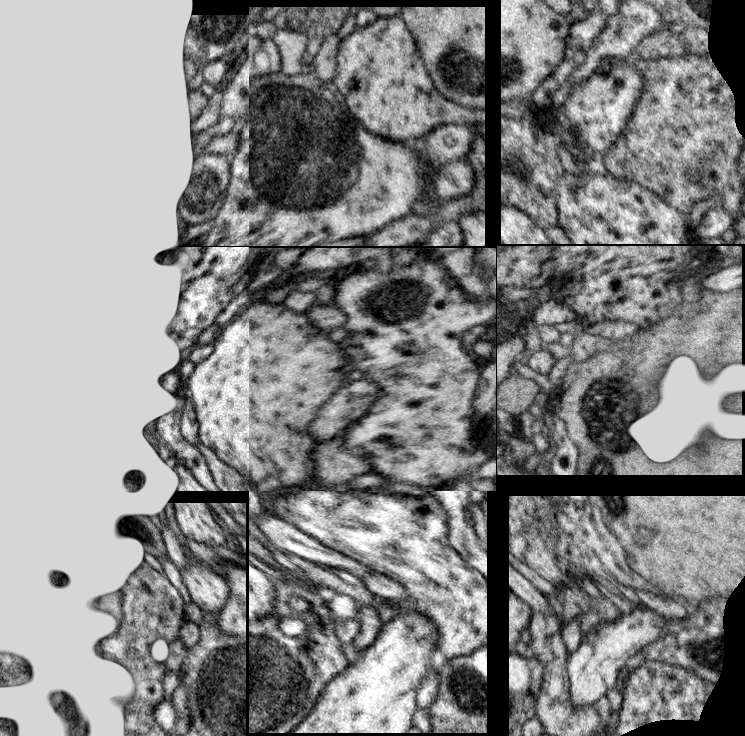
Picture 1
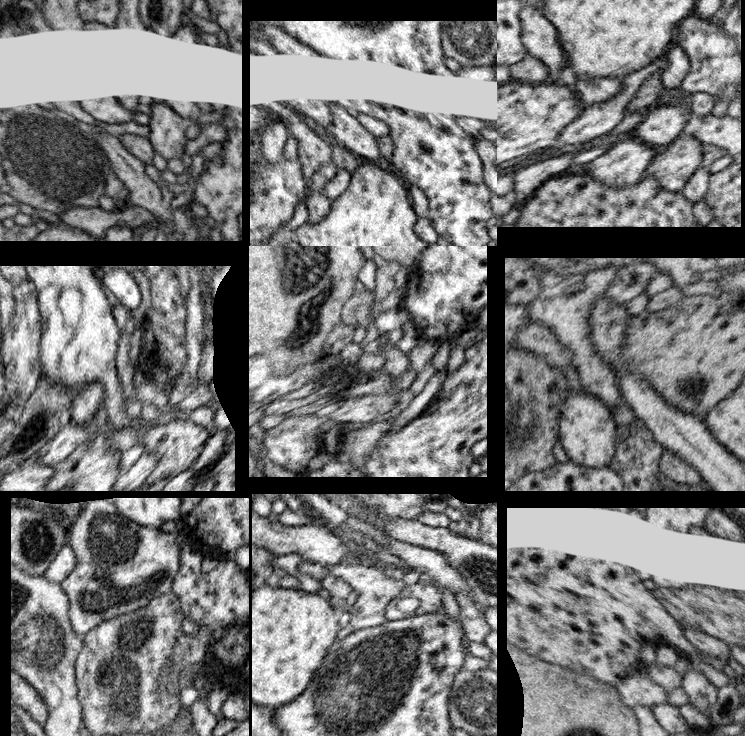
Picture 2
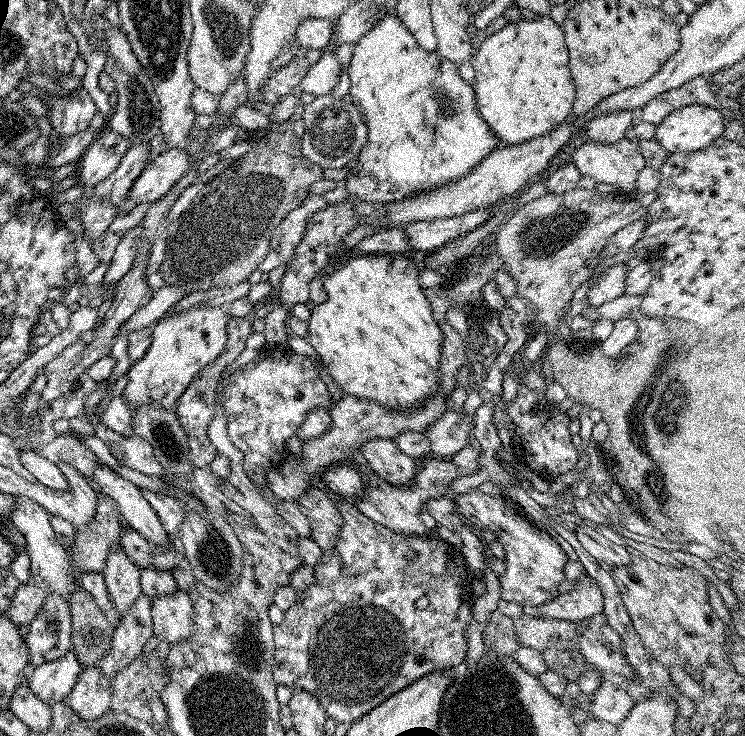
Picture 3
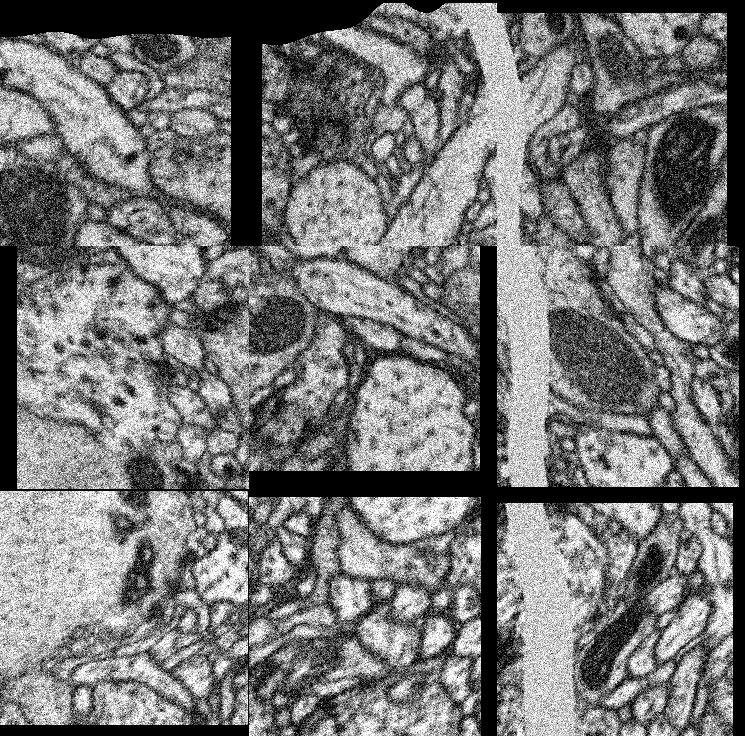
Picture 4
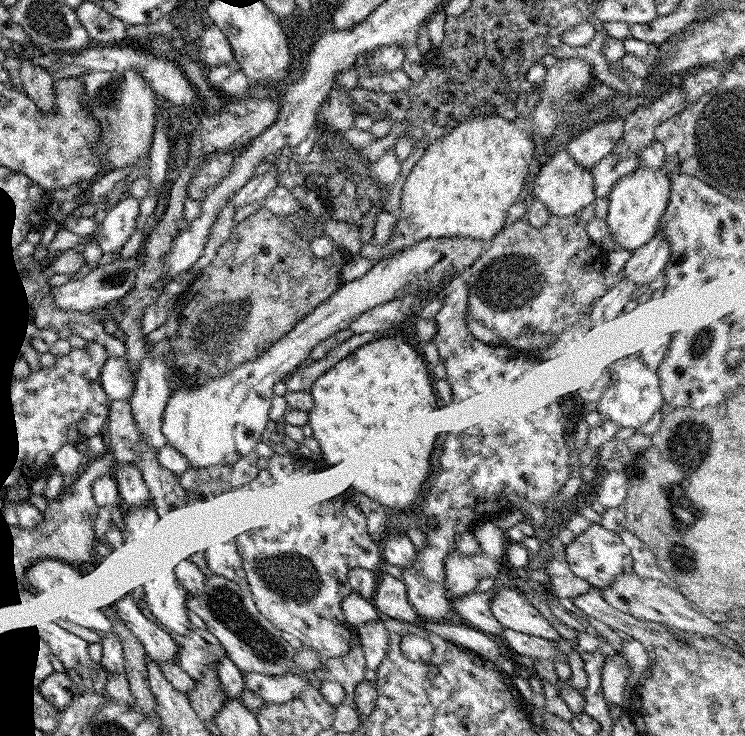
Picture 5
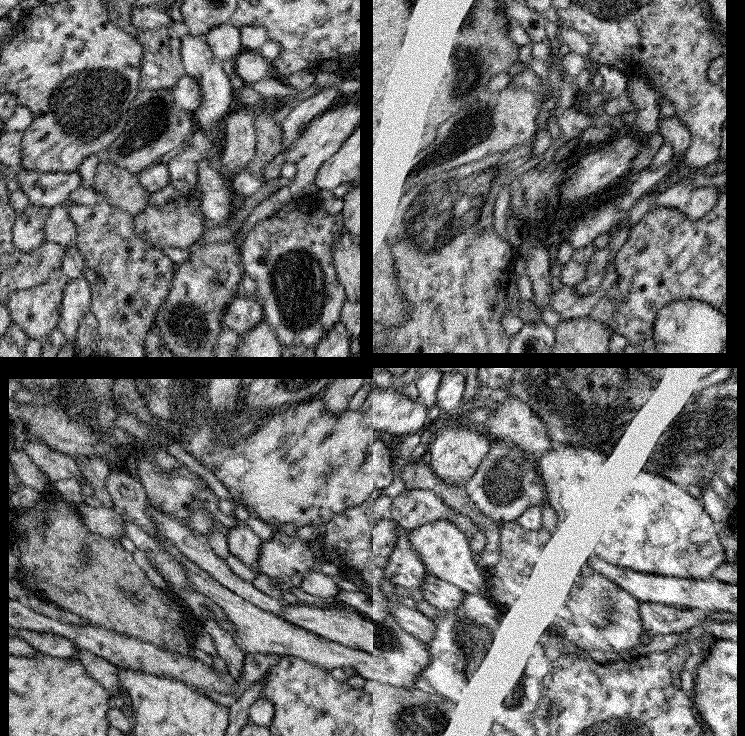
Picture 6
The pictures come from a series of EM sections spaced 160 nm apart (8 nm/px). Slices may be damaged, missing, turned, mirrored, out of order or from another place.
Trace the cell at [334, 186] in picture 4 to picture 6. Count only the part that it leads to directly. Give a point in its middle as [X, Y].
[640, 522]

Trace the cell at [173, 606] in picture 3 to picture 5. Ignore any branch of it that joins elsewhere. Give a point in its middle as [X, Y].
[234, 722]

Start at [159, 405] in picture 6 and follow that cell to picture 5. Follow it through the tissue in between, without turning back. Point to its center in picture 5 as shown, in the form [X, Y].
[215, 51]

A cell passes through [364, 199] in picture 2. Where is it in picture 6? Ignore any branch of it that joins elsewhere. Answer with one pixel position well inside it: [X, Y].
[48, 719]

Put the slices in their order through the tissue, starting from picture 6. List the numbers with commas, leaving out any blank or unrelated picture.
6, 5, 4, 3, 2, 1

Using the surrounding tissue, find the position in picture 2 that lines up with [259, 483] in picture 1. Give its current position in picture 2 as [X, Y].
[586, 89]

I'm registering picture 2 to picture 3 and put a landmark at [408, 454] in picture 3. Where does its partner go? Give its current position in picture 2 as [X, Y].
[597, 92]

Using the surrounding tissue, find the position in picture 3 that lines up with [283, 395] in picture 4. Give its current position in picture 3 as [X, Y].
[503, 303]

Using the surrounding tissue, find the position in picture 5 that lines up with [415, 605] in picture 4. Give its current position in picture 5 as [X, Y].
[400, 570]

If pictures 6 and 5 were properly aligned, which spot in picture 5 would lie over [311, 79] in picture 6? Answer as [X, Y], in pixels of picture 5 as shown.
[44, 508]

